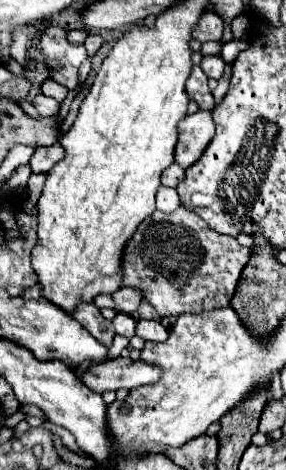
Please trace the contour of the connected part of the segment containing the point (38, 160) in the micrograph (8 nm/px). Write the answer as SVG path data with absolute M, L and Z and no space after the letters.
M59 142L49 146L49 148L37 148L35 154L31 156L31 170L35 174L49 172L63 158L63 154L65 154L65 150L63 150L63 146Z

